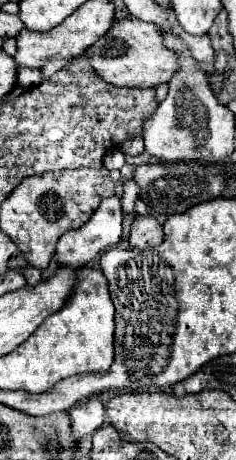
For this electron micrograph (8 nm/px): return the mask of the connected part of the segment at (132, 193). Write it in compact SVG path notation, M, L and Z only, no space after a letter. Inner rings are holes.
M132 178L124 180L124 192L122 192L122 196L120 196L120 204L122 204L124 216L136 216L136 214L138 214L138 212L134 210L134 204L136 204L138 198L140 198L140 188L138 188L138 184L136 184Z

